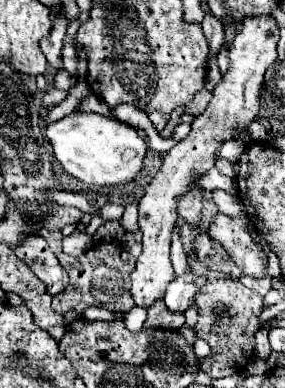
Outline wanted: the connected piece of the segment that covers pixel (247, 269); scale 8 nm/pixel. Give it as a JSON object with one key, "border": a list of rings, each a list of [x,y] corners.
{"border":[[[215,214],[209,226],[209,234],[213,240],[221,240],[221,244],[225,244],[225,250],[245,274],[255,280],[267,276],[267,254],[251,238],[251,222],[247,216],[233,220],[223,214]]]}

